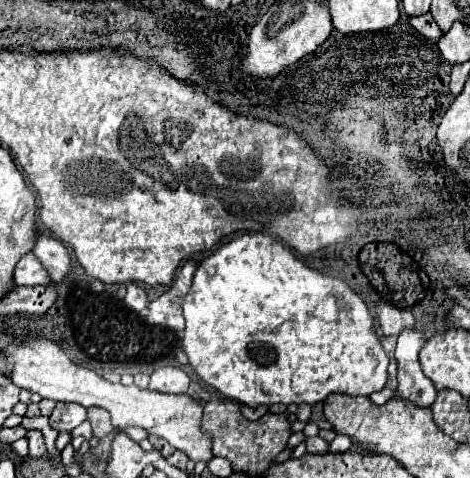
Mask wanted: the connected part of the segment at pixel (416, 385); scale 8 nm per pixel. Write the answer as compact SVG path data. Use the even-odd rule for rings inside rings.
M402 330L396 346L396 362L398 362L398 398L412 402L420 408L430 408L436 398L434 384L424 376L418 352L424 344L422 330Z

